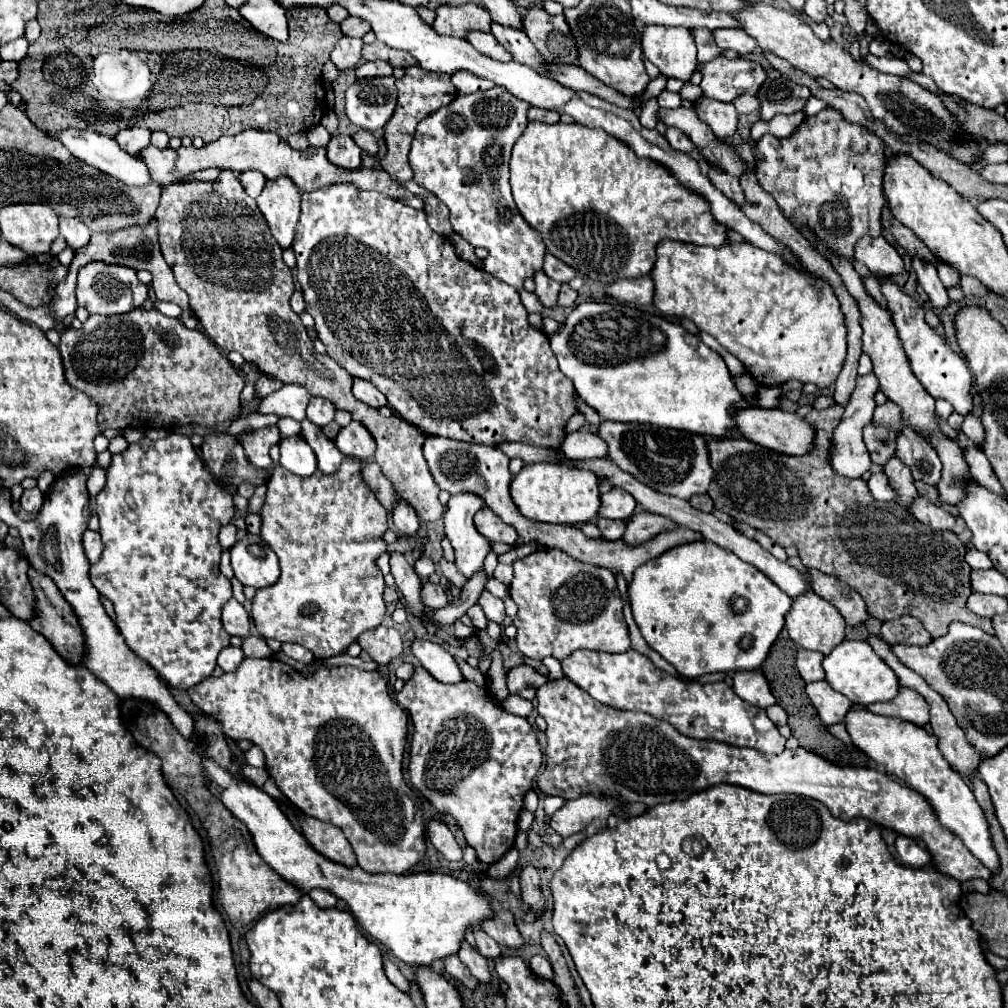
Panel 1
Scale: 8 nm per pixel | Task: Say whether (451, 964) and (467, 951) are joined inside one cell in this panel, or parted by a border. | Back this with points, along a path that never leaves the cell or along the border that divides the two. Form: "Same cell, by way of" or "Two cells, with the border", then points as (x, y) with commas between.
Two cells, with the border (457, 954), (458, 957), (462, 960), (462, 963), (466, 965), (467, 970), (470, 970), (470, 973), (476, 979), (478, 979), (479, 982)

